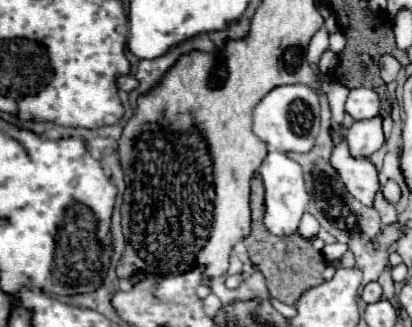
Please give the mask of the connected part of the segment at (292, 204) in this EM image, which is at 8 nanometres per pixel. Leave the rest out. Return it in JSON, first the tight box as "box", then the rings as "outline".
{"box":[259,151,309,235],"outline":[[[273,151],[263,159],[263,163],[259,167],[259,173],[261,173],[263,183],[265,183],[265,205],[267,205],[265,227],[273,235],[291,235],[291,233],[295,233],[297,227],[299,227],[301,215],[307,209],[307,199],[309,199],[301,165],[293,159],[289,159],[285,153]]]}

